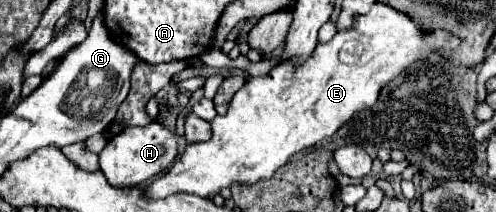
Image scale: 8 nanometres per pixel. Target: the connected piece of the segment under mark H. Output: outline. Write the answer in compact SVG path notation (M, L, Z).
M156 121L148 127L124 129L122 133L108 139L106 147L100 153L100 171L112 187L134 187L140 185L162 171L166 171L176 159L176 137Z

